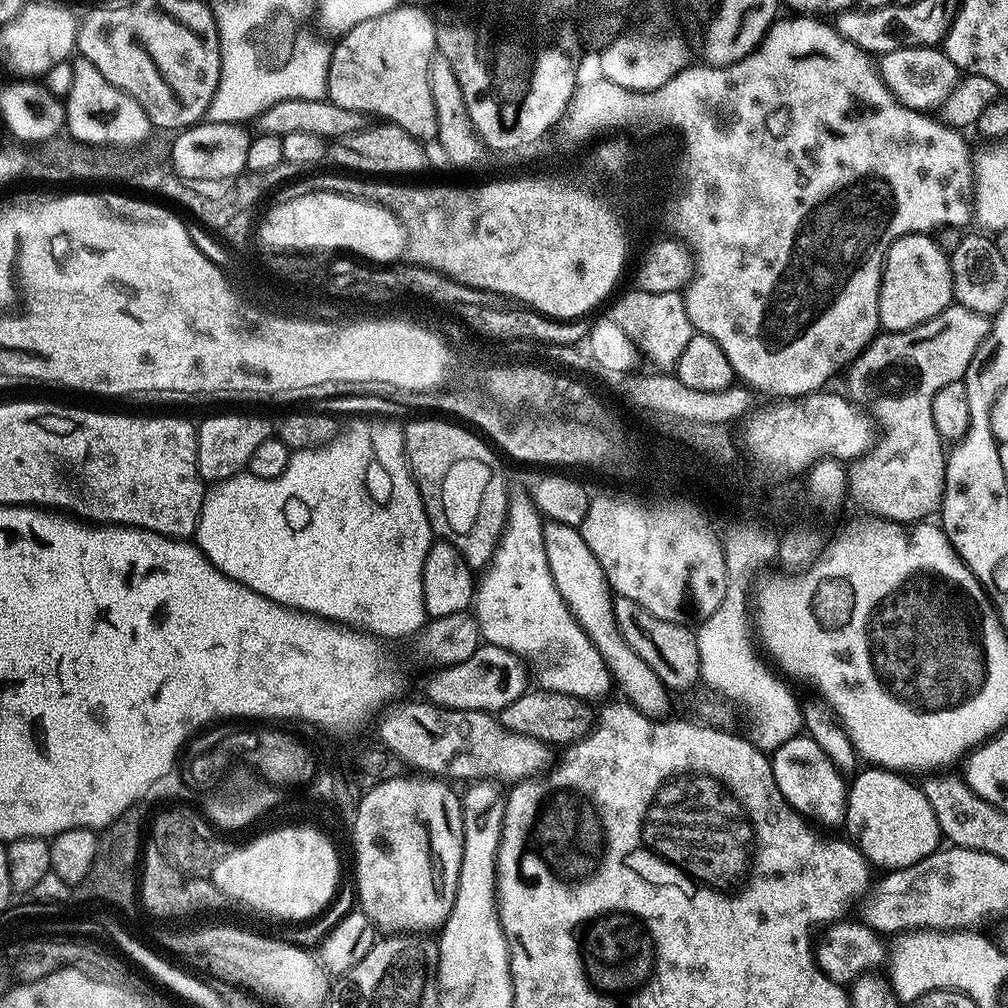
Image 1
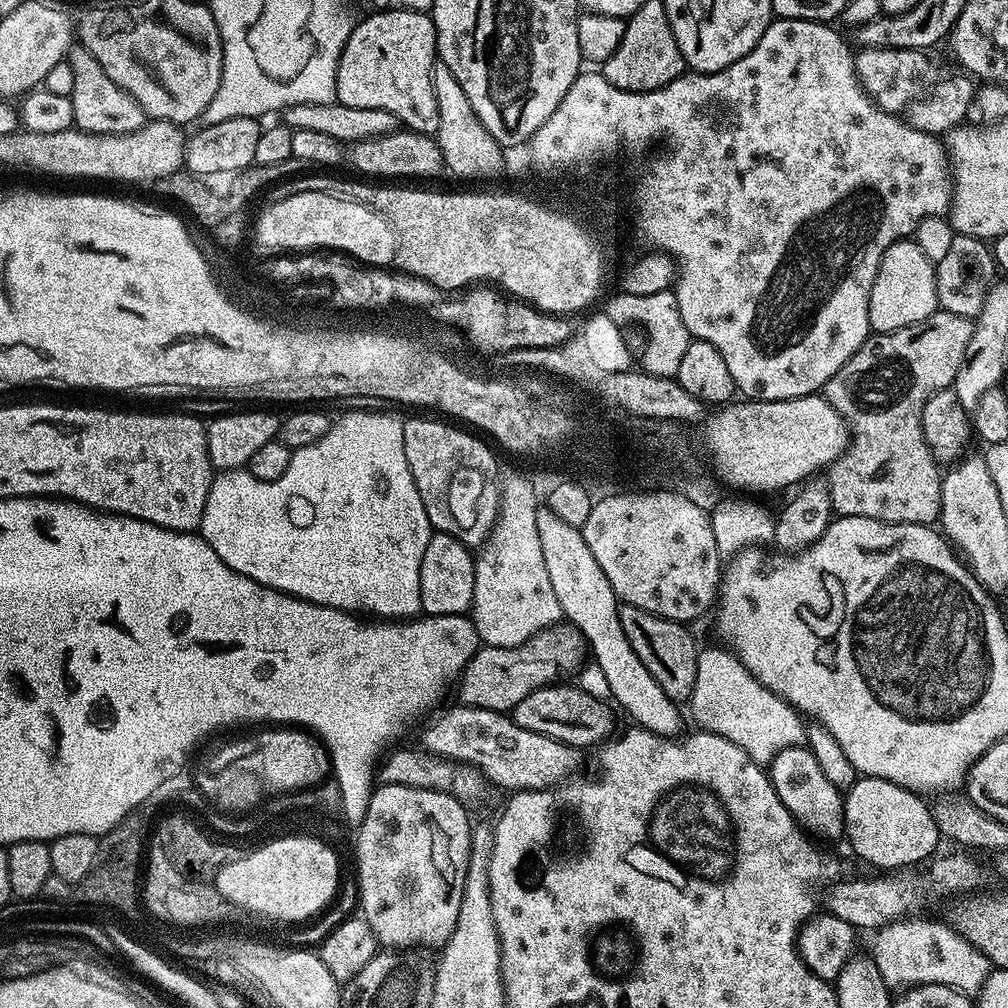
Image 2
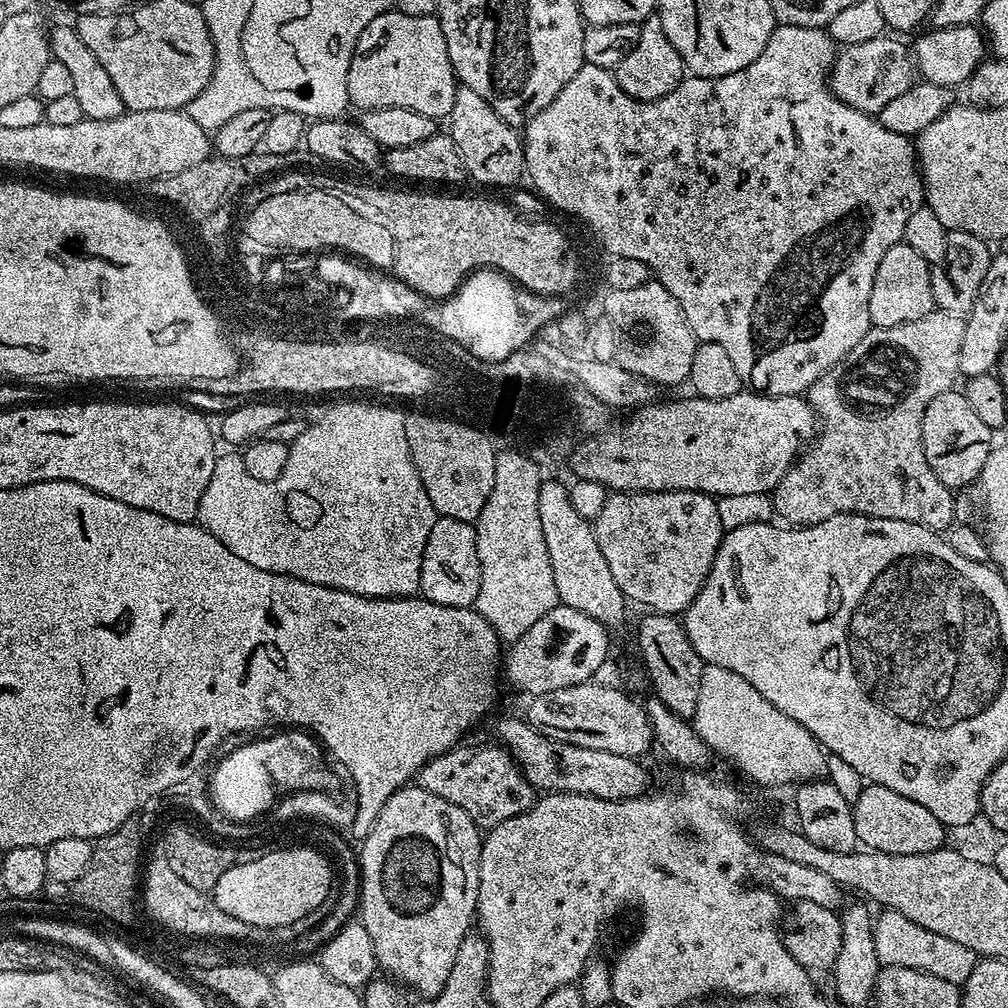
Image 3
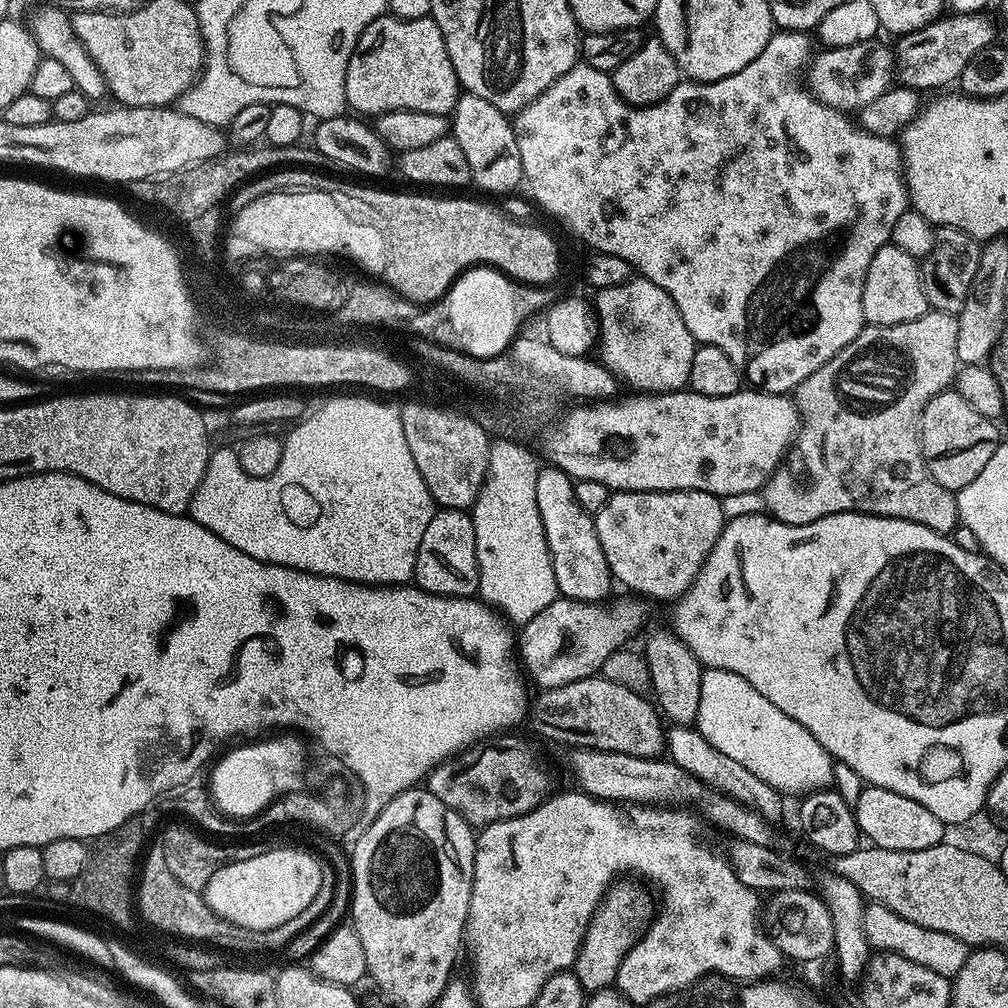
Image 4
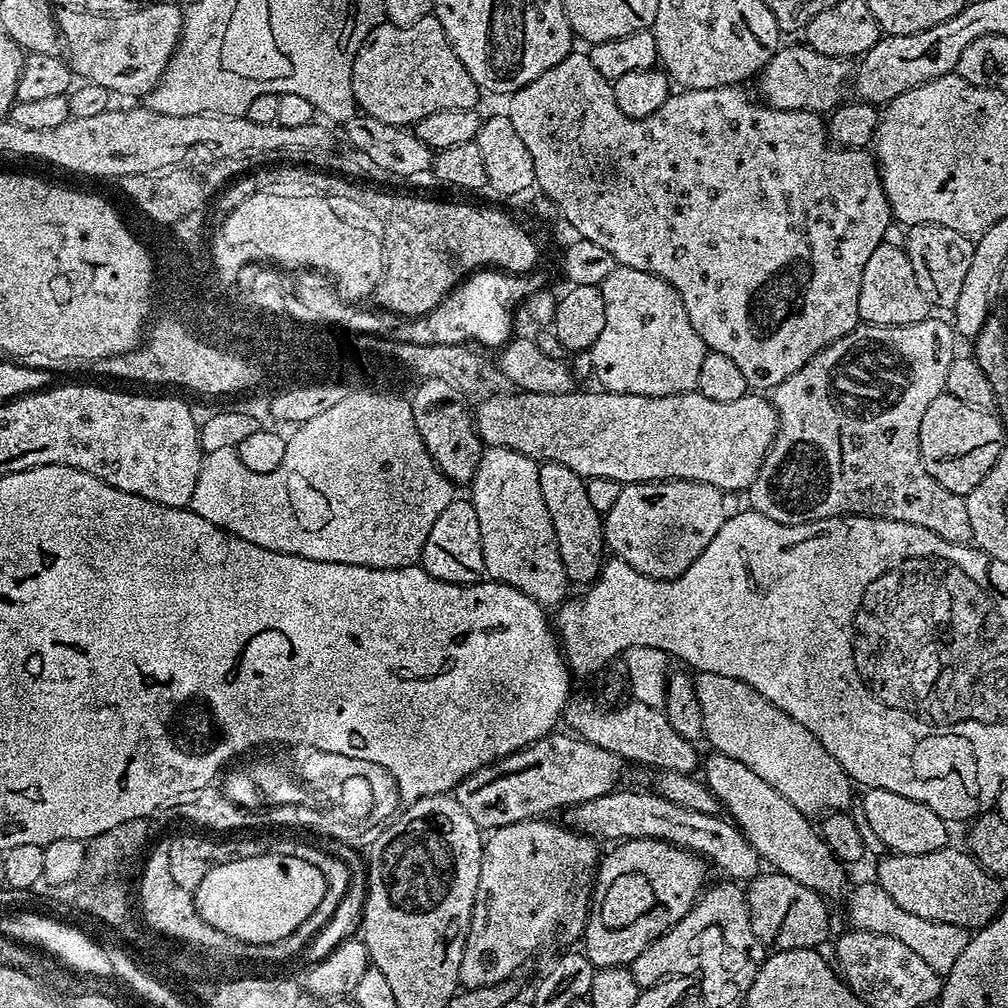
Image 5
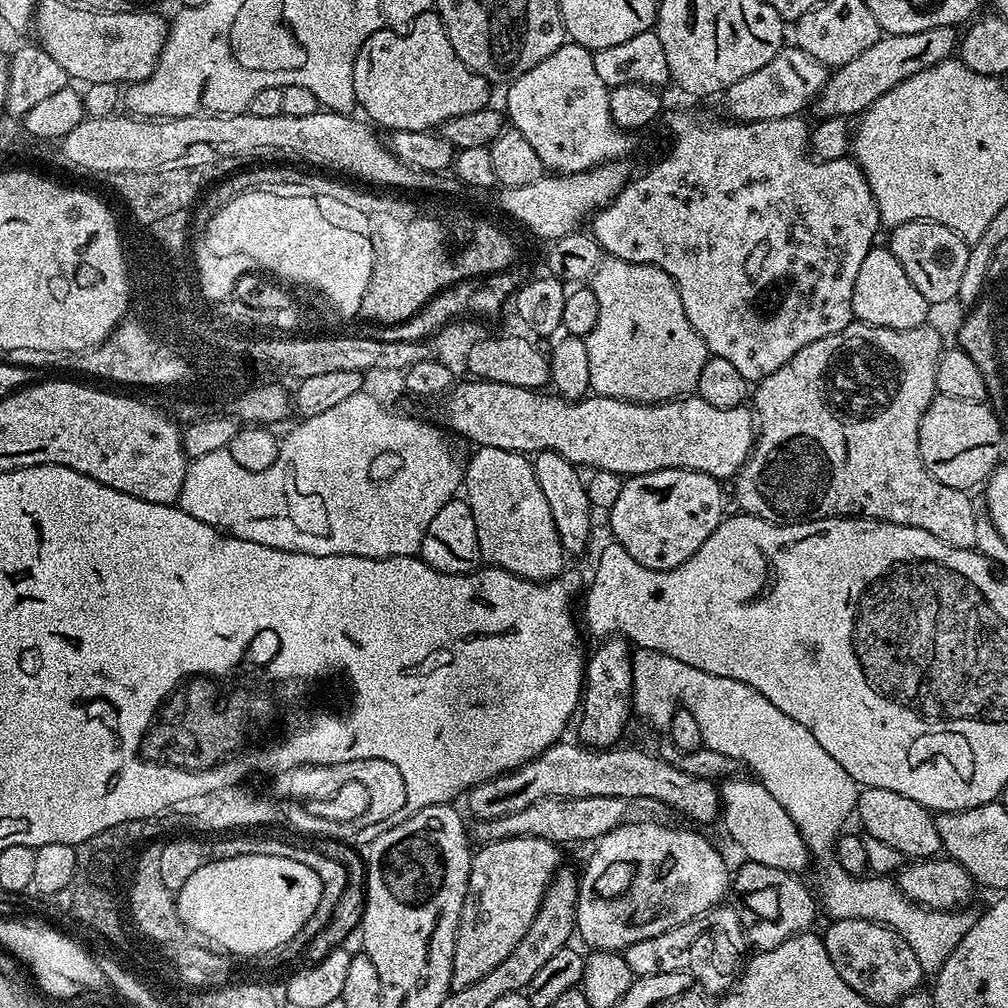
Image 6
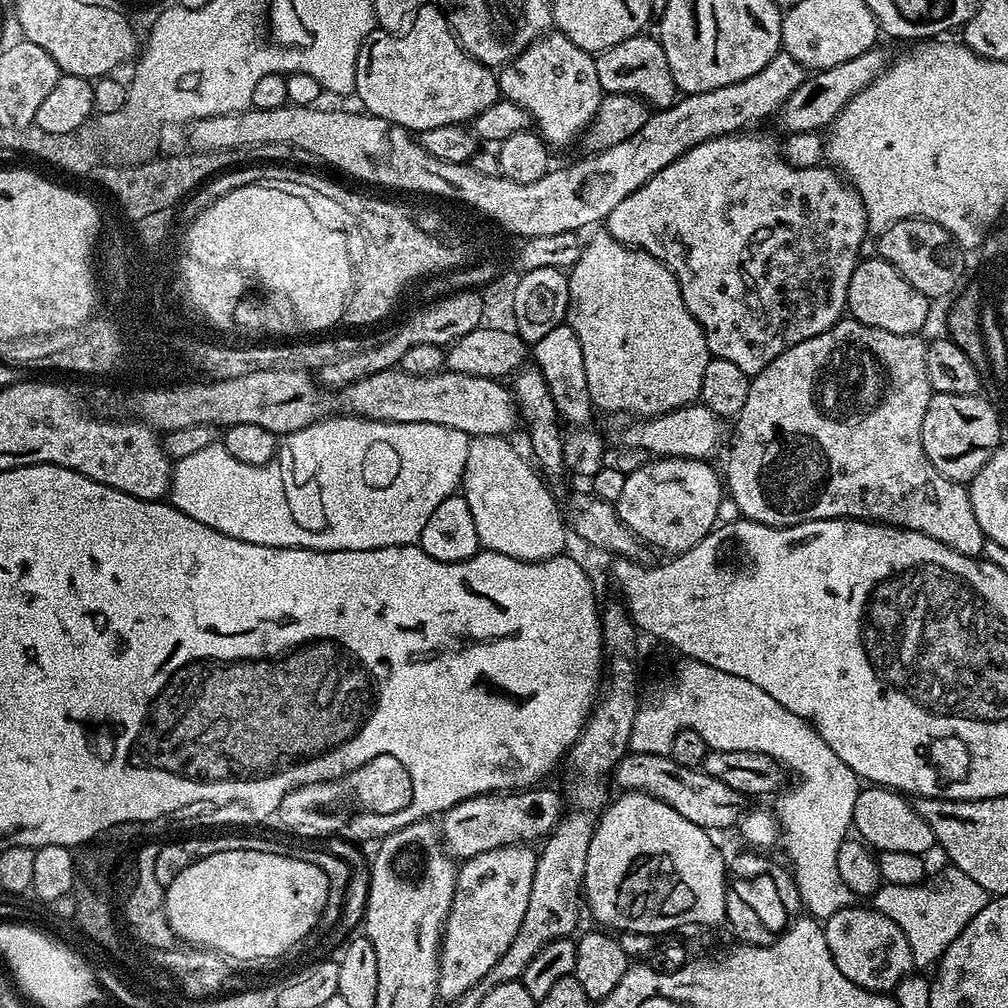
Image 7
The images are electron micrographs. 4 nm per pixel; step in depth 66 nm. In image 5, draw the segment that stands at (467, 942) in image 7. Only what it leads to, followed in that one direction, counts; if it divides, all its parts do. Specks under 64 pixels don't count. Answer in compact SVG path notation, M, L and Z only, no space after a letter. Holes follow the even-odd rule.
M537 818L534 820L523 820L514 822L510 826L491 829L487 833L482 844L480 853L480 873L476 886L476 901L472 904L472 918L468 922L468 931L464 938L464 953L460 962L460 984L465 989L486 987L488 984L502 983L509 978L515 977L515 972L551 938L555 932L563 928L572 928L579 925L588 916L588 905L590 903L590 889L594 883L594 873L598 867L598 852L596 856L597 841L590 836L581 836L579 832L564 827L563 823L551 824L551 819Z

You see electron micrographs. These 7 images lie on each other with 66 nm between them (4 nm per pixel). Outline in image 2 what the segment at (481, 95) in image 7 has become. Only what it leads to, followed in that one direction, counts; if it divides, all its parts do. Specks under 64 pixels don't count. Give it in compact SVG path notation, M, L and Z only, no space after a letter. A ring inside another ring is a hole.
M399 6L391 10L373 11L364 21L352 29L350 38L340 55L336 72L336 100L346 106L390 110L401 125L409 126L415 133L435 133L440 121L440 98L434 83L434 69L438 64L436 55L436 27L426 12L411 12Z

